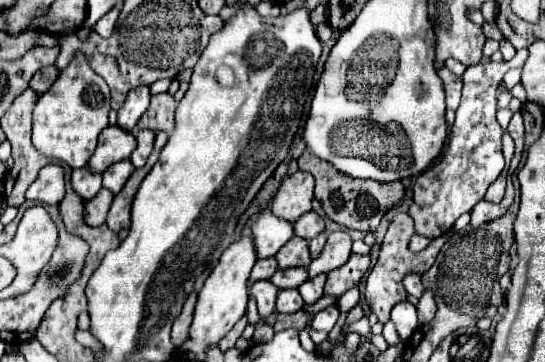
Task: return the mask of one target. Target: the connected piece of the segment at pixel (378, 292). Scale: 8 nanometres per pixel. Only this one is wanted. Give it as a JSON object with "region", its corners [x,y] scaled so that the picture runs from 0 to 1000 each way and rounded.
{"region":[[[732,588],[732,594],[717,610],[717,622],[714,622],[714,633],[710,633],[710,644],[706,644],[706,660],[703,660],[703,671],[699,671],[699,693],[695,693],[699,727],[692,727],[688,743],[681,743],[681,754],[677,754],[677,765],[673,765],[670,826],[673,826],[673,837],[677,837],[681,865],[688,865],[699,892],[710,892],[721,843],[732,837],[732,831],[743,831],[743,820],[747,820],[747,804],[739,798],[736,771],[739,771],[747,754],[758,754],[758,749],[761,749],[761,754],[780,754],[780,749],[798,727],[809,682],[813,682],[817,666],[820,666],[820,655],[813,649],[813,655],[806,655],[806,660],[794,660],[772,699],[754,699],[747,677],[750,677],[750,660],[758,655],[758,644],[761,644],[761,627],[758,627],[754,599],[750,599],[747,588]]]}

